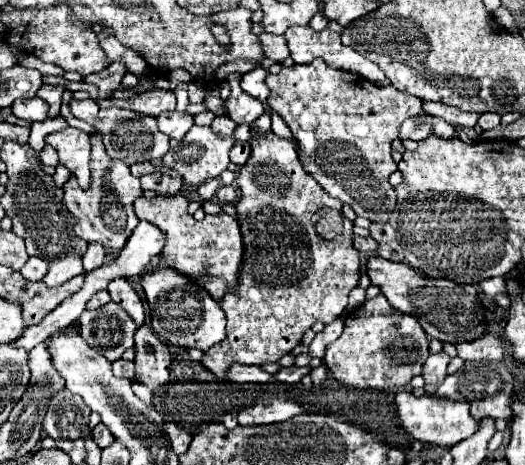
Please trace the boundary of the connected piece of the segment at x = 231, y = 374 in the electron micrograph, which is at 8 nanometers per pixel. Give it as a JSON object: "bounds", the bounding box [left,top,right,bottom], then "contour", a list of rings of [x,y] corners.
{"bounds":[228,365,276,383],"contour":[[[232,365],[228,371],[228,379],[234,383],[276,383],[276,377],[266,373],[262,367],[246,367],[246,365]]]}

